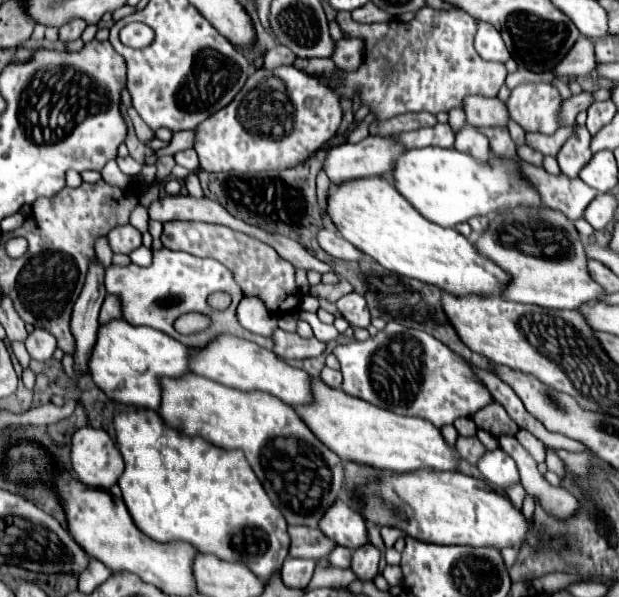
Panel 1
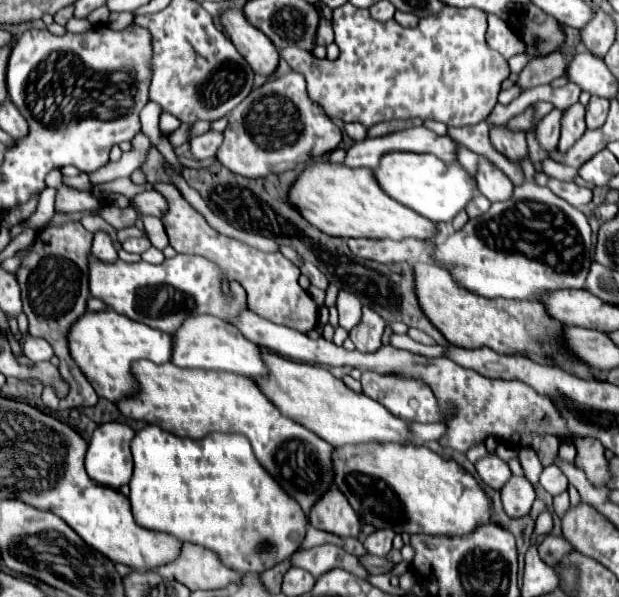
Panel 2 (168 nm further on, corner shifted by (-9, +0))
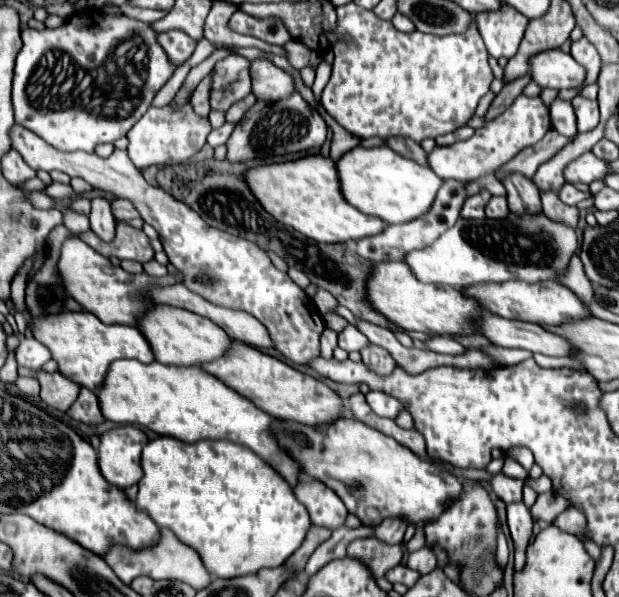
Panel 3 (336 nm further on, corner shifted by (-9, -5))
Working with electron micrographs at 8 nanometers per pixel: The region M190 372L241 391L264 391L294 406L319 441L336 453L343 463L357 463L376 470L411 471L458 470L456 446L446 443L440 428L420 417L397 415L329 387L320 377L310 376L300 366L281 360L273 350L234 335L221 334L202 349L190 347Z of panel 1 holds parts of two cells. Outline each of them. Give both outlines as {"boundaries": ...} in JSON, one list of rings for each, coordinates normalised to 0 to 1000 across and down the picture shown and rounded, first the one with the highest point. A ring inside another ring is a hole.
{"boundaries":[[[[357,559],[326,585],[307,581],[307,600],[307,623],[342,635],[357,645],[389,655],[426,655],[470,680],[499,678],[506,672],[501,628],[494,621],[480,611],[480,618],[470,615],[477,610],[454,603],[441,586],[426,585],[397,568]]],[[[501,630],[506,672],[499,678],[475,680],[481,695],[502,717],[515,739],[543,759],[554,776],[577,776],[607,787],[664,789],[695,786],[740,787],[737,747],[721,742],[711,717],[679,698],[641,695],[562,662],[551,650],[532,648],[517,631]]]]}

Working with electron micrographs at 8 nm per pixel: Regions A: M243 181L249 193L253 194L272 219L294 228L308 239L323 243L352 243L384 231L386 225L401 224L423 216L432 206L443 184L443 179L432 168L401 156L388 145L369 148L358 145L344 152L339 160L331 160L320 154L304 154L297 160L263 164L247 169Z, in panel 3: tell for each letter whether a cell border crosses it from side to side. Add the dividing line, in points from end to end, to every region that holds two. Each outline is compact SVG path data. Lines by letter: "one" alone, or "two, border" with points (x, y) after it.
A: two, border (335, 160), (334, 165), (341, 195), (353, 207), (362, 212), (377, 216), (386, 224)

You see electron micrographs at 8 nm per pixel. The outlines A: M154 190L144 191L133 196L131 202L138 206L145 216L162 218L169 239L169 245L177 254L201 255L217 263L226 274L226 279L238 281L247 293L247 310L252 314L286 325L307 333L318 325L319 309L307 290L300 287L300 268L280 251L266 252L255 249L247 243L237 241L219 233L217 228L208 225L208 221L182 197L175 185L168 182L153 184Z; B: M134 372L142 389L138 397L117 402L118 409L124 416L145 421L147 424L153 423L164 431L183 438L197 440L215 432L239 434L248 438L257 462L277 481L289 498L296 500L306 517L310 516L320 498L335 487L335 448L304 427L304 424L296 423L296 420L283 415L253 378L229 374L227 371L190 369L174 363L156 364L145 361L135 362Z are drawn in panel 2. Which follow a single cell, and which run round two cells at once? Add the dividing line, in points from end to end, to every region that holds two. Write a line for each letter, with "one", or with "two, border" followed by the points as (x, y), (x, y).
A: two, border (154, 190), (157, 190), (167, 201), (168, 208), (160, 217)
B: one

